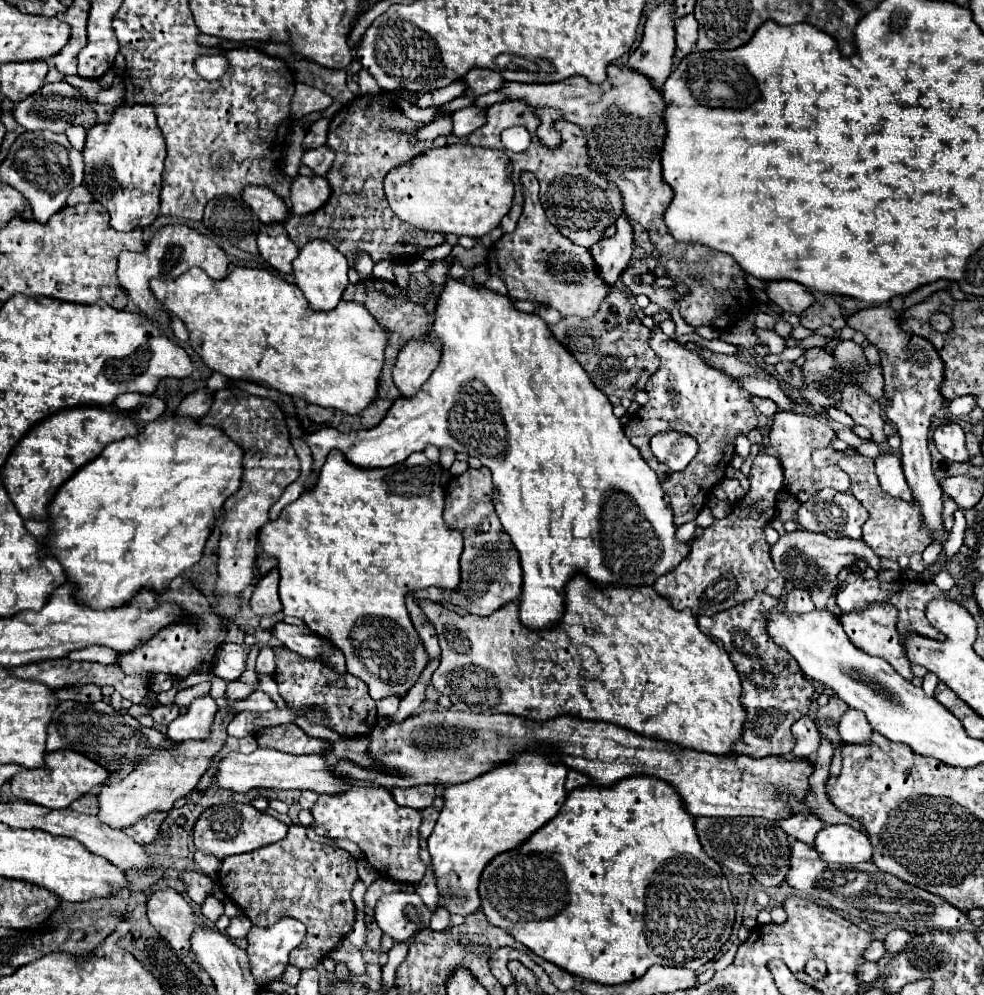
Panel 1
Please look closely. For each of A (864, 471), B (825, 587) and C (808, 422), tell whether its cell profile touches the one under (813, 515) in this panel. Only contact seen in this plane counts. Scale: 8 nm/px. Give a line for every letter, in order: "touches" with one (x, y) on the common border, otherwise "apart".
A: touches (864, 507)
B: touches (827, 535)
C: touches (823, 489)

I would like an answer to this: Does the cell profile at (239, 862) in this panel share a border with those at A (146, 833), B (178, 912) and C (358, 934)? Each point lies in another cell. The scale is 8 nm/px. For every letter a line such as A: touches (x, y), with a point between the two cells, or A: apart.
A: apart
B: apart
C: touches (352, 924)

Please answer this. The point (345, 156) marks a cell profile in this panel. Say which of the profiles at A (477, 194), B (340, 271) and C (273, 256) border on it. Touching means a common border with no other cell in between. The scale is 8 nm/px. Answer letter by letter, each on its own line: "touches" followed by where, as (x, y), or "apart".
A: touches (388, 202)
B: touches (332, 245)
C: touches (290, 238)

